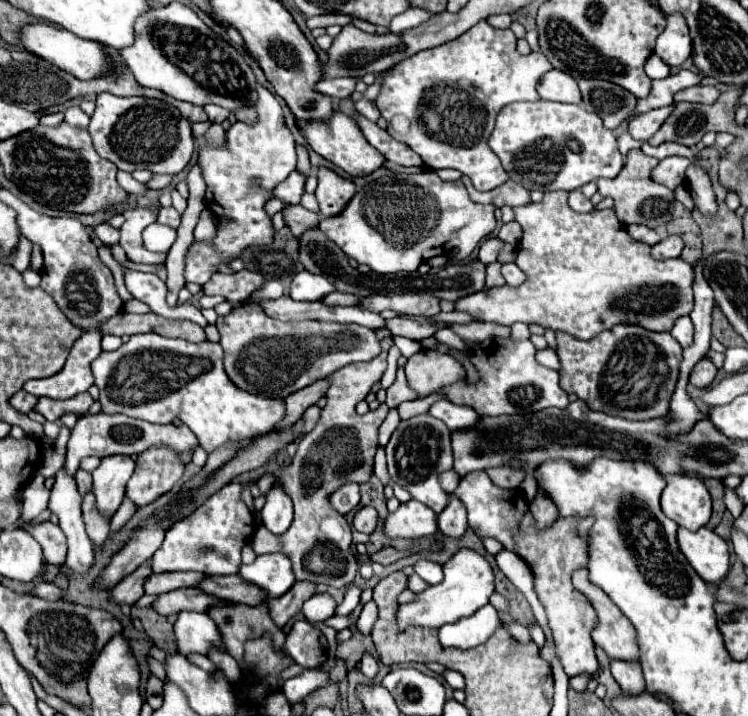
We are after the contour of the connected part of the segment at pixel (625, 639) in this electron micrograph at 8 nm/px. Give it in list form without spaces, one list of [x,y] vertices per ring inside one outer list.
[[[578,568],[572,574],[572,584],[580,594],[584,594],[588,598],[588,602],[596,610],[598,622],[592,630],[594,644],[604,648],[604,652],[610,658],[638,660],[638,646],[636,646],[636,638],[634,638],[634,626],[630,626],[630,620],[626,620],[626,616],[608,598],[608,594],[588,580],[588,570]]]

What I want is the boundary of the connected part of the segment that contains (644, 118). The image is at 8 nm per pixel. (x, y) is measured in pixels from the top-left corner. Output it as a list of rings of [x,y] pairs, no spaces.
[[[664,106],[664,108],[656,108],[656,110],[650,110],[646,114],[640,114],[640,116],[632,116],[630,118],[630,126],[628,126],[628,132],[632,138],[636,140],[650,140],[658,128],[664,124],[664,120],[672,114],[674,106]]]

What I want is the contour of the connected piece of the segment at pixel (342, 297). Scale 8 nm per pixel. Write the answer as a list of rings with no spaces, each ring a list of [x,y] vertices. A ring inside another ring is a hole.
[[[334,292],[334,294],[328,294],[322,302],[328,304],[328,306],[356,306],[362,298],[360,296],[354,296],[354,294],[342,294],[342,292]]]

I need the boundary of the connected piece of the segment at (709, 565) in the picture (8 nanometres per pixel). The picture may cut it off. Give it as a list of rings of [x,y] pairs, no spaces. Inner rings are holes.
[[[680,528],[678,544],[706,584],[720,584],[726,580],[730,570],[730,550],[726,540],[708,528],[700,528],[698,532]]]

